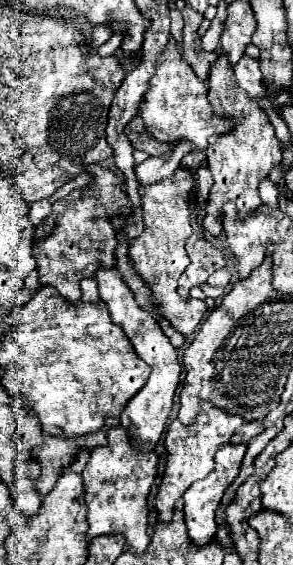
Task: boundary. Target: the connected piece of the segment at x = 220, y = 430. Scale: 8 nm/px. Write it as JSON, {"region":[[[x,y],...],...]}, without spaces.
{"region":[[[201,402],[201,410],[197,412],[197,418],[193,424],[185,426],[179,420],[173,420],[169,424],[169,432],[165,438],[165,446],[167,446],[167,468],[165,468],[165,476],[161,480],[159,486],[159,494],[155,498],[155,506],[159,510],[159,522],[169,522],[173,516],[173,508],[175,502],[187,492],[187,488],[195,482],[205,478],[211,470],[213,470],[213,456],[217,452],[217,448],[225,442],[229,442],[229,438],[233,436],[233,432],[243,424],[245,420],[241,420],[241,416],[237,414],[229,414],[227,410],[221,410],[219,406],[213,406],[211,402]]]}

